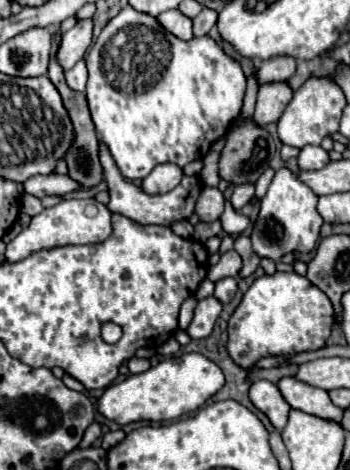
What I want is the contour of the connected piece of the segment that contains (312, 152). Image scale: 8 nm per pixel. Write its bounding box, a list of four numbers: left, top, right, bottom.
[297,146,329,170]

